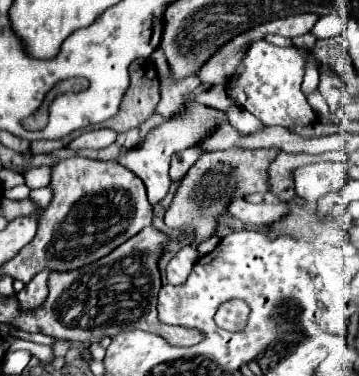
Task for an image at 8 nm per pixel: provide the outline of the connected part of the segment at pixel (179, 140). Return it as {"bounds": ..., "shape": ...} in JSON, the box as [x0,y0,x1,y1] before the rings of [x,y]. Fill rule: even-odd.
{"bounds":[118,101,228,205],"shape":[[[190,101],[190,103],[186,103],[186,107],[178,115],[170,117],[170,121],[164,121],[162,125],[154,127],[146,135],[146,139],[142,139],[138,143],[138,147],[134,147],[134,149],[126,151],[124,155],[120,155],[118,163],[124,165],[126,169],[130,169],[132,173],[136,173],[144,181],[146,191],[148,191],[148,201],[152,205],[156,205],[166,197],[168,187],[170,187],[170,177],[168,177],[170,157],[176,151],[184,151],[184,149],[190,149],[190,147],[198,145],[200,141],[210,137],[212,129],[220,127],[226,121],[228,121],[226,111],[218,111],[218,109],[212,109],[212,107],[204,107],[204,105],[196,103],[196,101]]]}

